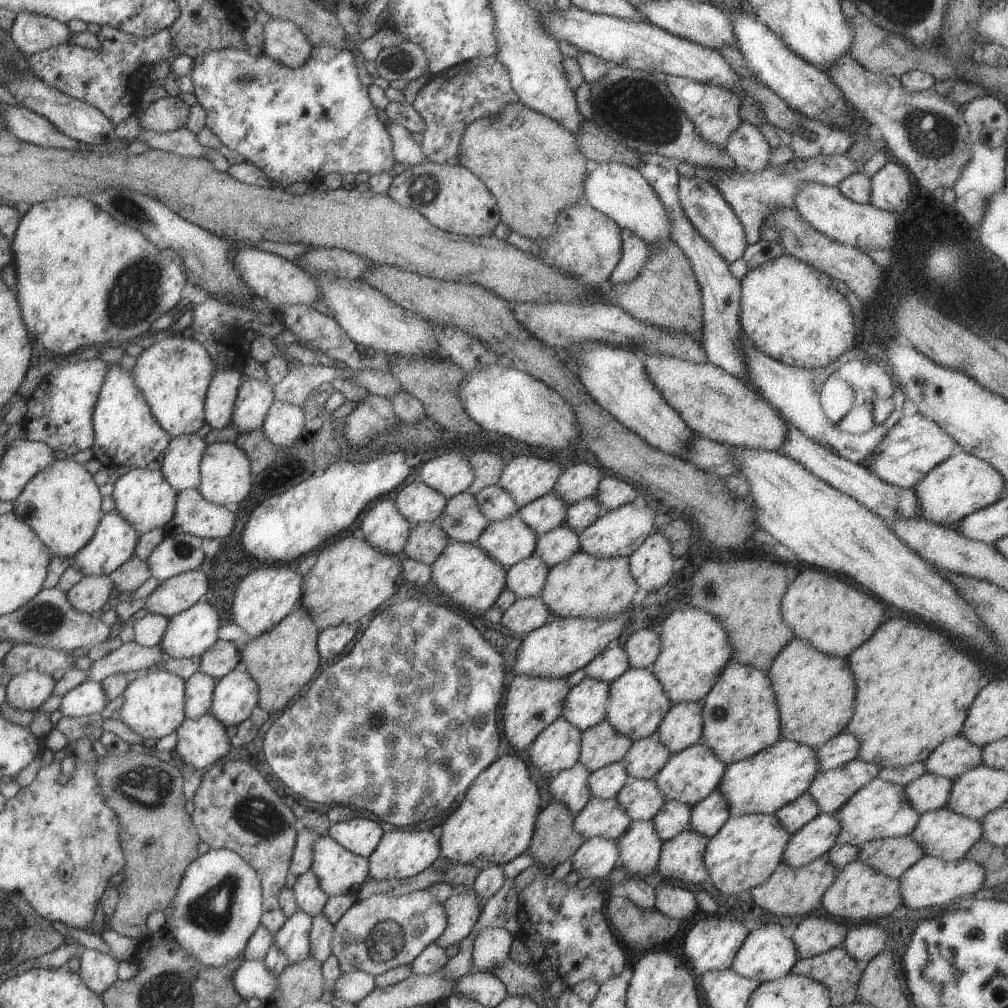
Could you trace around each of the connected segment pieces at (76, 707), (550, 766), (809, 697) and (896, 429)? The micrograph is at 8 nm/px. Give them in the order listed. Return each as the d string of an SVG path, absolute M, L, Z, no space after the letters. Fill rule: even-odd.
M87 680L62 697L59 709L64 717L83 717L101 713L107 704L101 683Z
M558 717L529 746L532 764L552 776L579 762L582 731L564 717Z
M809 642L786 643L767 670L781 720L782 738L817 749L844 732L855 711L855 678L847 658L833 657L816 650Z
M919 412L903 417L890 427L888 434L879 442L879 445L870 453L869 459L864 462L865 467L884 482L907 489L922 480L930 469L939 462L950 457L956 441L937 422L926 418Z

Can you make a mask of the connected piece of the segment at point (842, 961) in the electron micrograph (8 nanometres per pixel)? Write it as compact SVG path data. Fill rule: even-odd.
M844 946L836 947L812 958L798 959L790 973L804 975L827 986L831 1006L841 1007L858 1000L861 972Z

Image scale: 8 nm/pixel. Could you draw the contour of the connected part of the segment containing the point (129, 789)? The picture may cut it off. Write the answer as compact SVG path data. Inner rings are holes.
M130 750L118 756L107 754L100 757L95 766L95 775L106 804L117 814L120 826L118 840L125 856L125 865L120 872L124 880L117 886L119 901L111 917L110 926L118 934L139 941L142 936L146 937L150 933L147 916L156 911L164 913L173 902L186 867L199 857L198 844L201 838L191 814L188 814L184 807L187 801L182 789L185 779L181 769L176 765L149 754L138 754Z

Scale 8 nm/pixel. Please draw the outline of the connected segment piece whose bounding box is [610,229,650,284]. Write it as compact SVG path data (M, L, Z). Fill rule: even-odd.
M621 229L623 251L621 261L610 276L612 284L628 283L635 279L641 268L649 261L649 244L631 230Z

